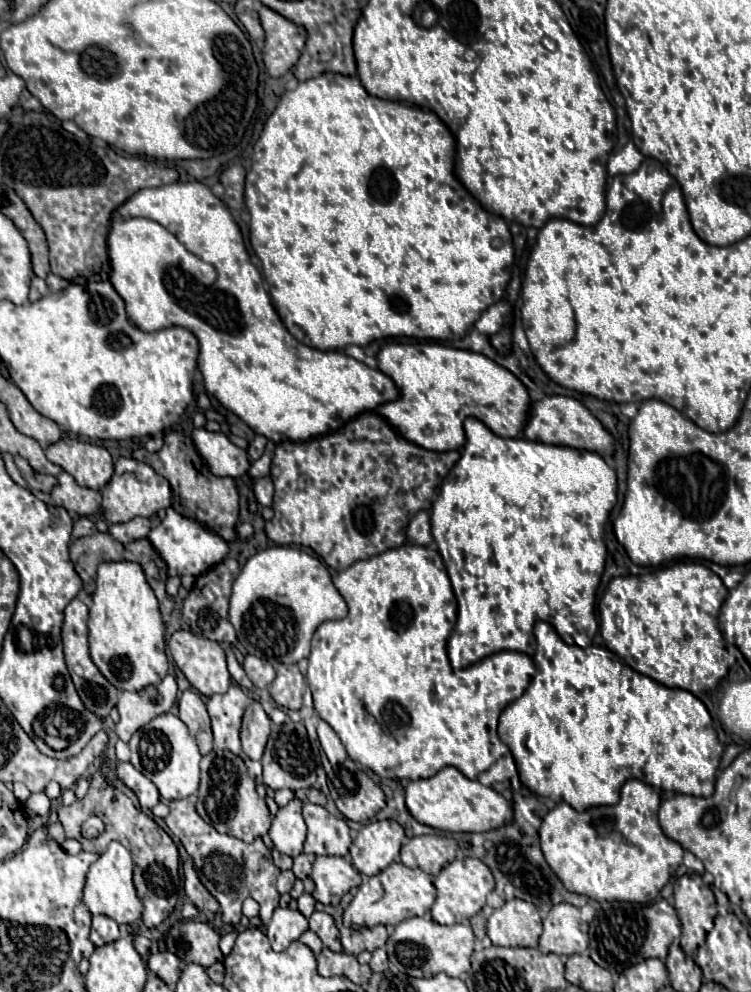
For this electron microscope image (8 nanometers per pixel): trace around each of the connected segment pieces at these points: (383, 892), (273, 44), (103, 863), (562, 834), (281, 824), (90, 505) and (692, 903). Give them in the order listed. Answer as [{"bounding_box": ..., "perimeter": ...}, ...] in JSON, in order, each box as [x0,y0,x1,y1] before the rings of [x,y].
[{"bounding_box":[344,863,436,927],"perimeter":[[[390,863],[380,873],[368,877],[356,891],[354,899],[344,911],[346,927],[374,927],[374,925],[398,925],[410,917],[424,917],[436,897],[432,877],[422,869],[410,869],[402,863]]]},{"bounding_box":[258,7,306,77],"perimeter":[[[262,7],[258,15],[266,33],[262,49],[266,73],[270,77],[282,77],[298,61],[298,53],[302,51],[306,35],[296,25],[290,25],[290,21],[284,17],[278,17],[278,13],[272,9]]]},{"bounding_box":[84,841,144,925],"perimeter":[[[112,841],[106,853],[102,853],[100,859],[90,867],[90,873],[86,877],[84,905],[90,909],[92,915],[106,915],[114,919],[118,925],[132,925],[138,919],[142,919],[144,905],[136,893],[136,887],[132,881],[132,869],[134,869],[134,861],[130,851],[118,841]]]},{"bounding_box":[538,779,684,903],"perimeter":[[[630,779],[624,783],[620,801],[616,805],[600,805],[576,811],[568,803],[558,803],[554,809],[546,813],[538,831],[544,859],[550,865],[550,869],[558,875],[558,879],[564,883],[564,887],[572,893],[586,895],[594,901],[650,903],[658,897],[662,887],[676,873],[684,855],[684,849],[662,833],[658,825],[658,807],[658,793],[638,779]]]},{"bounding_box":[268,799,306,857],"perimeter":[[[298,799],[290,801],[290,805],[282,807],[278,815],[272,821],[272,827],[268,831],[274,847],[288,855],[288,857],[298,857],[302,853],[302,845],[306,841],[306,823],[302,819],[300,811],[302,803]]]},{"bounding_box":[52,473,102,517],"perimeter":[[[60,473],[58,485],[52,491],[52,499],[56,505],[62,505],[70,515],[78,517],[92,517],[98,513],[102,503],[102,493],[94,489],[80,487],[72,475]]]},{"bounding_box":[674,874,720,955],"perimeter":[[[692,874],[678,877],[674,883],[674,909],[682,921],[680,945],[686,955],[694,955],[696,949],[704,945],[708,932],[713,929],[715,917],[720,915],[712,886],[706,885],[701,875]]]}]

